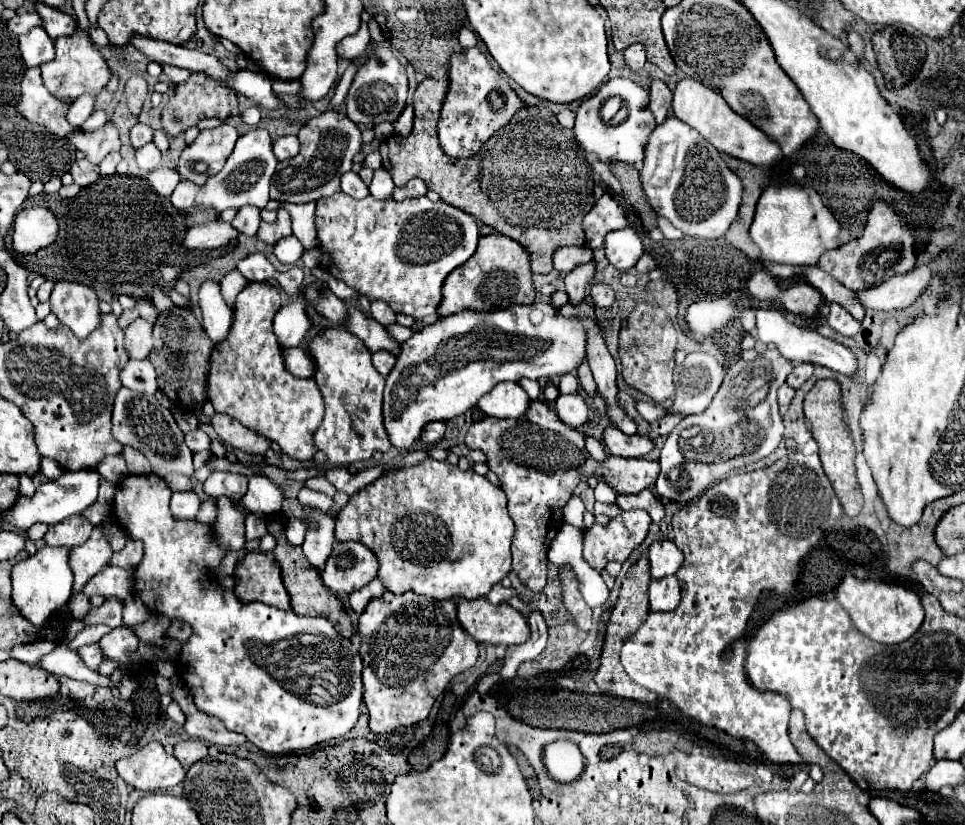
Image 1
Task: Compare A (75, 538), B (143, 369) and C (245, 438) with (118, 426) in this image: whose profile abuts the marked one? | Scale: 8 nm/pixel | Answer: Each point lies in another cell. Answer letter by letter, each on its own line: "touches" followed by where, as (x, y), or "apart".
A: apart
B: touches (137, 391)
C: apart

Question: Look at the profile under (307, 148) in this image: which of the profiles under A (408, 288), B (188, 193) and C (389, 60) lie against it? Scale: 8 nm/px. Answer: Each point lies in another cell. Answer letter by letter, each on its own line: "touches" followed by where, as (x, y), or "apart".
A: touches (327, 196)
B: touches (270, 180)
C: touches (353, 121)

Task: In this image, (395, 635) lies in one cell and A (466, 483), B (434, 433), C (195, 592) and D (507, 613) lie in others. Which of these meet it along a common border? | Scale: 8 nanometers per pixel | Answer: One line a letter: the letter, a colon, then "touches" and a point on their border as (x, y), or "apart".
A: touches (417, 594)
B: apart
C: touches (360, 675)
D: touches (460, 624)

